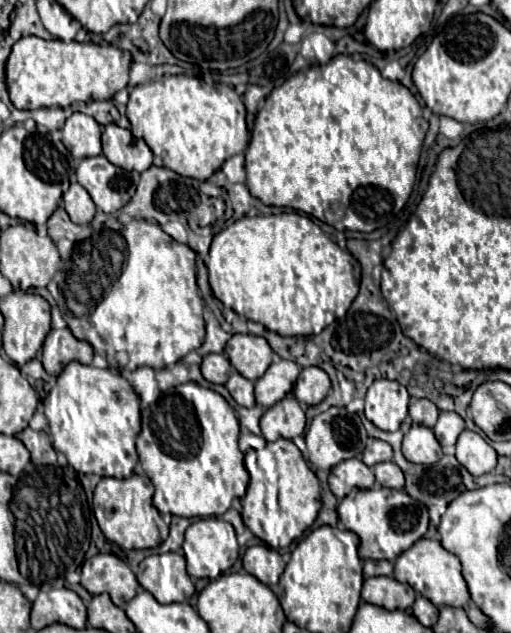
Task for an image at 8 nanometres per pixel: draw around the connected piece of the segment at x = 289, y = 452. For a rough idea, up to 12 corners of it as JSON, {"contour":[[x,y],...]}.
{"contour":[[285,438],[244,456],[245,526],[271,548],[317,518],[319,480]]}

